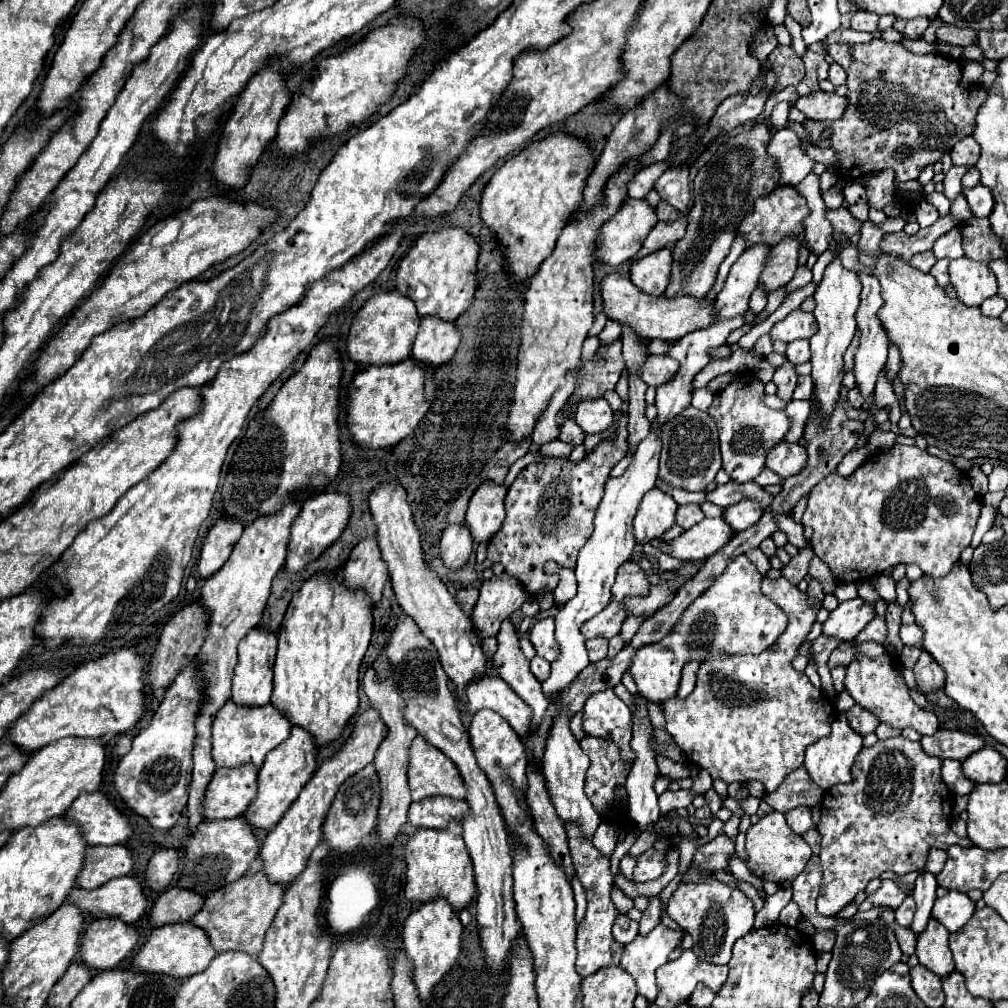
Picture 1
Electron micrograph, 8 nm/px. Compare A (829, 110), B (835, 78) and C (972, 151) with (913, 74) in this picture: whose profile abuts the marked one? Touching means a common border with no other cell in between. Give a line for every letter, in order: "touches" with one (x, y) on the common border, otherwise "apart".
A: touches (833, 119)
B: touches (843, 70)
C: touches (960, 140)

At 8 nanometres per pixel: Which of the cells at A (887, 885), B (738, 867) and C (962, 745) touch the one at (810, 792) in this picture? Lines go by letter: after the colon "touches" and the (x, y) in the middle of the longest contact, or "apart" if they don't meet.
A: apart
B: apart
C: apart

